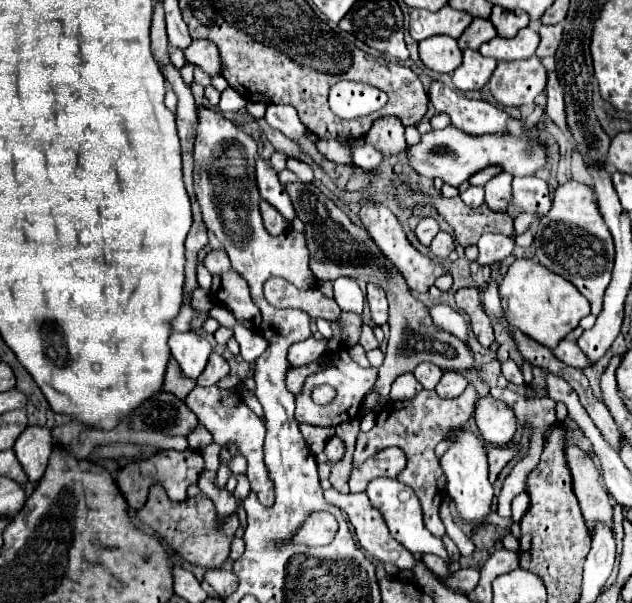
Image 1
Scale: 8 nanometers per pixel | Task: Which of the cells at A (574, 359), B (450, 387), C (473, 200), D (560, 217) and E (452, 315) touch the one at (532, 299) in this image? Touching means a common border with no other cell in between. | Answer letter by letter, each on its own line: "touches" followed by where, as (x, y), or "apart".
A: touches (559, 342)
B: apart
C: apart
D: touches (565, 279)
E: apart

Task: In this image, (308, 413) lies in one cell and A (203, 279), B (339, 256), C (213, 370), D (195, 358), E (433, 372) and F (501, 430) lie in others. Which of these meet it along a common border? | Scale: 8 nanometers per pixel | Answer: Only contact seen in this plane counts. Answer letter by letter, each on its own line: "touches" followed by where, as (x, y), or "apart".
A: apart
B: touches (376, 379)
C: apart
D: apart
E: apart
F: apart

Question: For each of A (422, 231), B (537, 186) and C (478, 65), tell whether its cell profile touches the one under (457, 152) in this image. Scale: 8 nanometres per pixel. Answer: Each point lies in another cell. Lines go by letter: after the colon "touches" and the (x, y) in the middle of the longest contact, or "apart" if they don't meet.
A: apart
B: touches (523, 176)
C: apart

